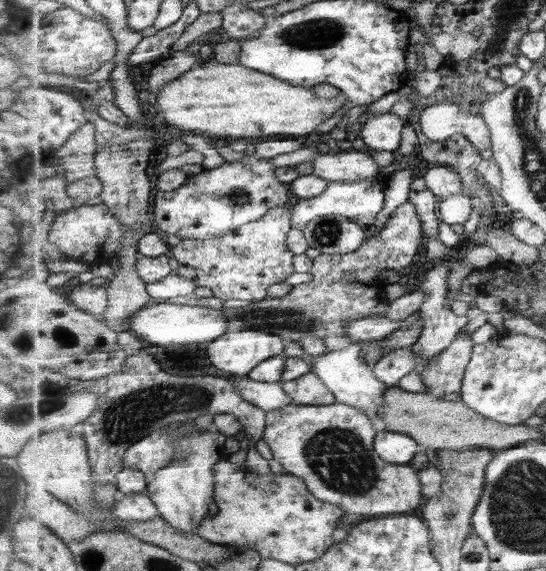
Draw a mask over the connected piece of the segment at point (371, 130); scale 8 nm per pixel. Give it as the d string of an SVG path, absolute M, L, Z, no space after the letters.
M393 113L366 118L360 131L365 149L389 152L399 149L406 124L404 118Z

